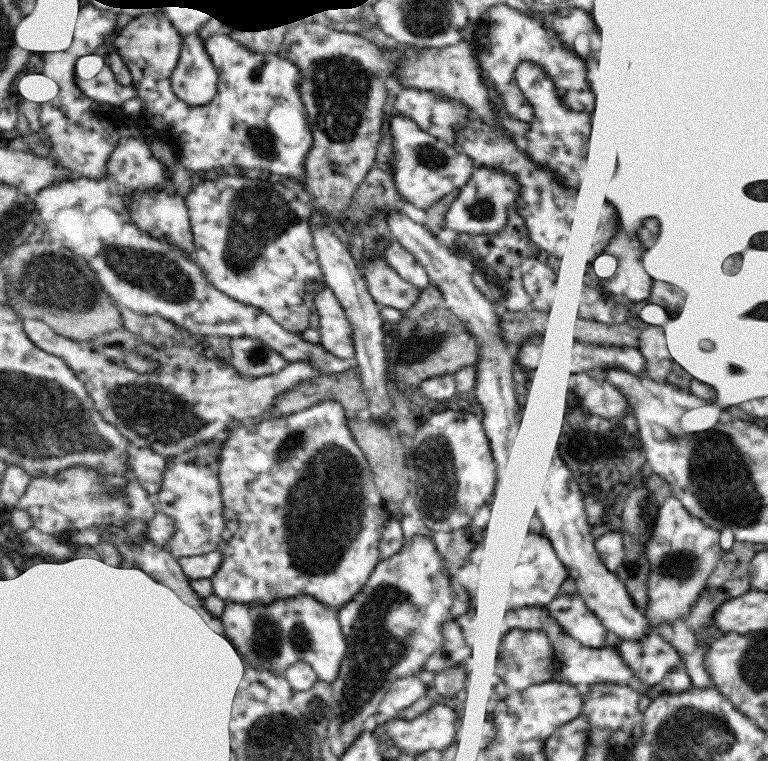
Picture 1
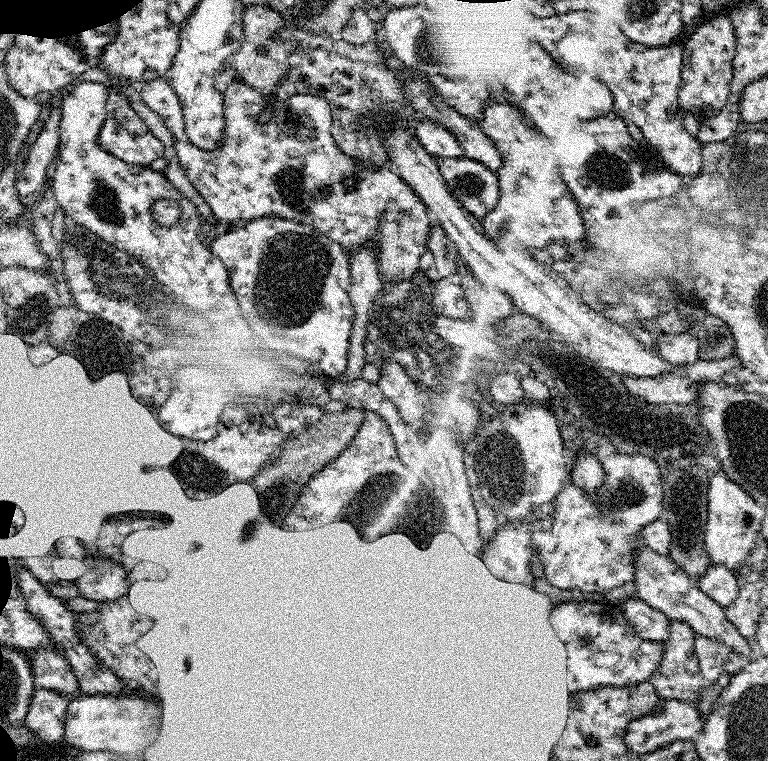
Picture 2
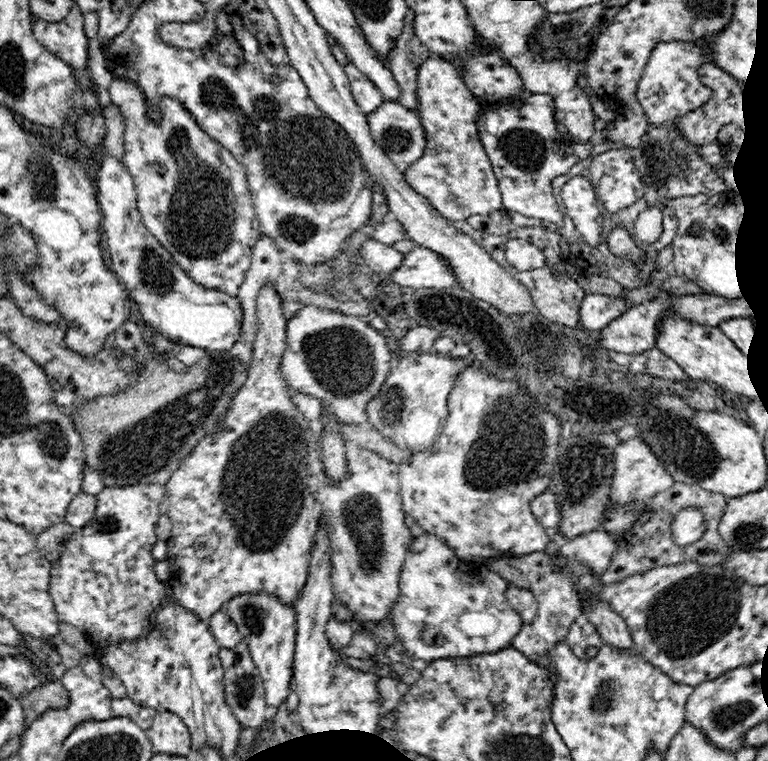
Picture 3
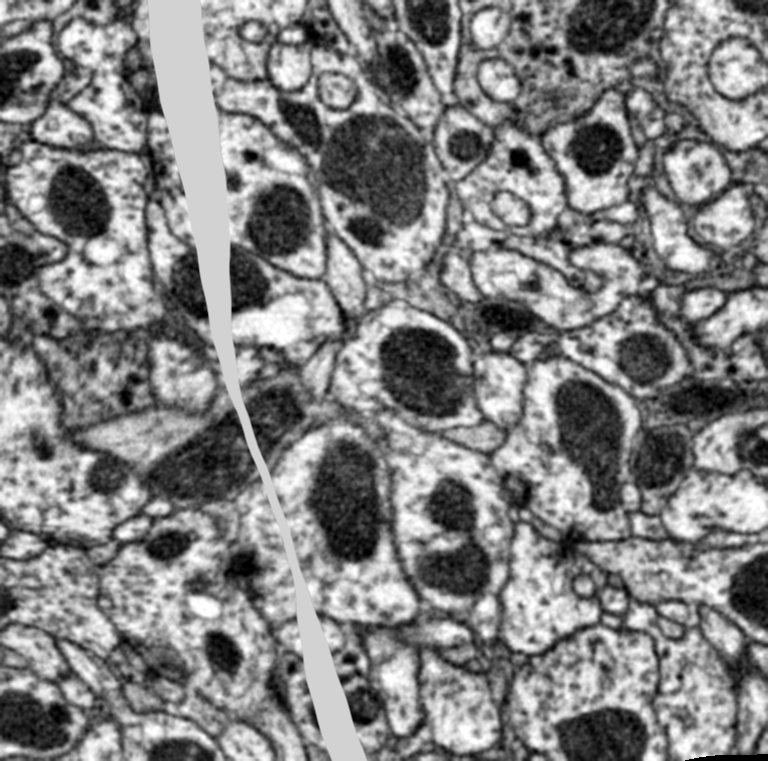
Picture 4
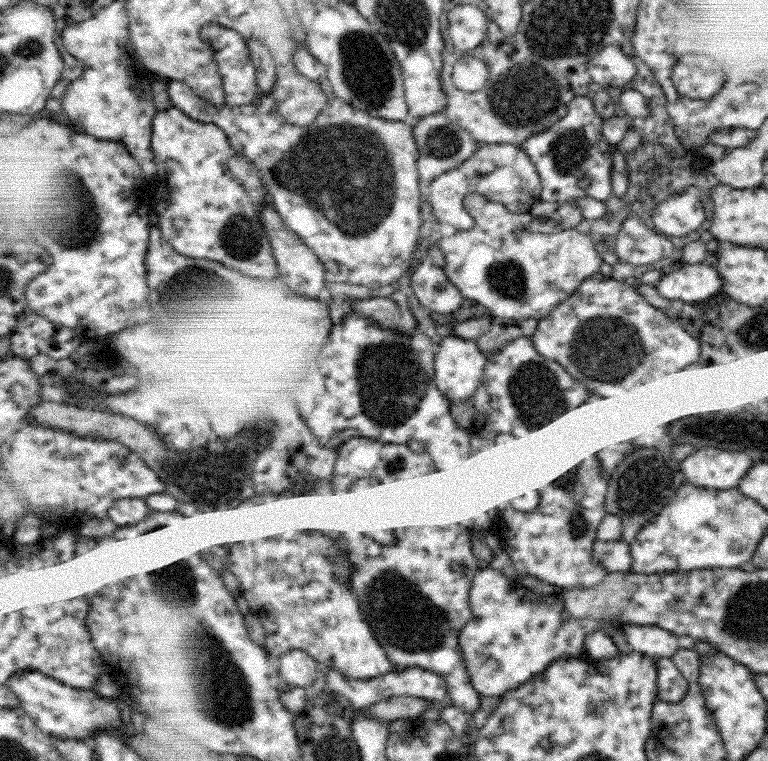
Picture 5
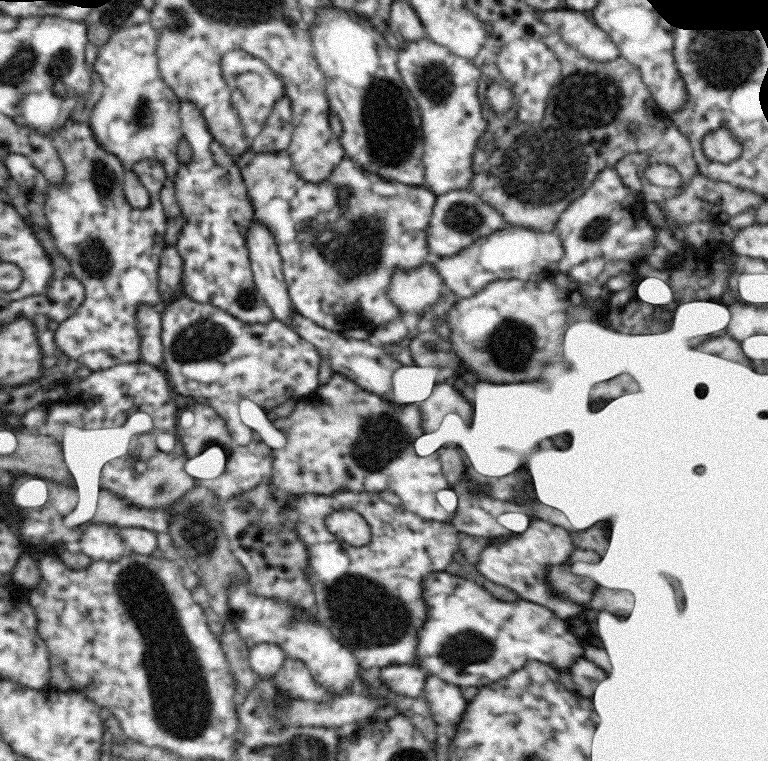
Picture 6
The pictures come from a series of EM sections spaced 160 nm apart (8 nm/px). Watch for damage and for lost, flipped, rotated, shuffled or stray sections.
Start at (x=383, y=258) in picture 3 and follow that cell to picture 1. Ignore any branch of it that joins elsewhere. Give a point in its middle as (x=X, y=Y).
(x=397, y=255)

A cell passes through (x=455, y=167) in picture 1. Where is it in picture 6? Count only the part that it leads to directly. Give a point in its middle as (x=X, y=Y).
(x=460, y=220)

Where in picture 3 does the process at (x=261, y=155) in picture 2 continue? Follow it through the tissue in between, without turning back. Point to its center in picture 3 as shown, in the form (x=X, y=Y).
(x=306, y=174)

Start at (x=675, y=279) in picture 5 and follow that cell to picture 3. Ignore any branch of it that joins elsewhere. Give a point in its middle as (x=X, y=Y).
(x=595, y=312)

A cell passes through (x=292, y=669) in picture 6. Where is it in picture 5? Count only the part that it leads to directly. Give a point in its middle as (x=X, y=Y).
(x=416, y=596)

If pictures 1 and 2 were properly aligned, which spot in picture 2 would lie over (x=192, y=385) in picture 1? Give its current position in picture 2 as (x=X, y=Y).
(x=236, y=436)

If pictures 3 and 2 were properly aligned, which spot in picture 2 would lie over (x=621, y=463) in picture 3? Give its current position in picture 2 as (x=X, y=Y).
(x=727, y=489)

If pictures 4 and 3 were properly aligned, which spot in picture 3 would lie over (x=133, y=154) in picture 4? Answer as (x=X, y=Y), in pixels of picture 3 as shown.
(x=101, y=111)

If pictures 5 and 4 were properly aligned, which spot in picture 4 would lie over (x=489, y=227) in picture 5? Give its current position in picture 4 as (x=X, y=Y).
(x=527, y=233)

